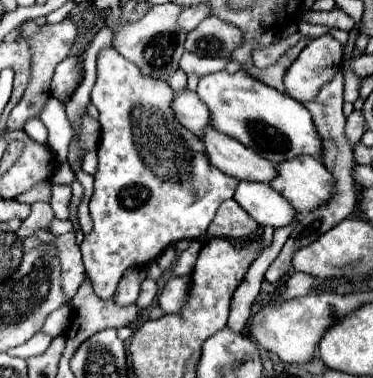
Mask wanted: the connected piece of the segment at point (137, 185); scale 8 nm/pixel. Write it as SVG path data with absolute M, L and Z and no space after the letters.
M113 47L99 51L97 81L91 93L91 101L99 109L99 123L103 131L97 149L99 169L95 173L95 193L91 197L91 217L95 225L93 231L85 235L81 253L87 277L101 299L113 297L117 283L127 269L145 267L155 261L165 247L179 239L203 237L217 207L225 199L231 199L237 189L239 181L213 167L207 159L203 141L177 121L171 109L173 99L175 93L165 81L141 77L137 65L121 57Z

